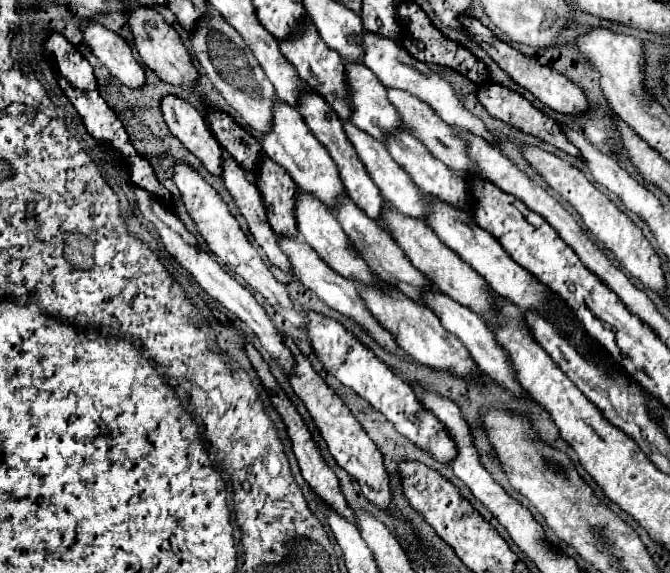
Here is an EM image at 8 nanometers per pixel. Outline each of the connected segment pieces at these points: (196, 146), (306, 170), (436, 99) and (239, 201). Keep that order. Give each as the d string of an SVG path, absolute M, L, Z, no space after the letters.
M168 94L160 100L160 110L164 114L164 122L168 124L170 132L196 156L200 162L214 174L220 176L220 156L222 146L212 136L208 124L204 122L202 114L190 106L186 100Z
M278 98L274 100L274 106L272 106L272 126L262 136L262 150L276 164L280 164L284 170L288 170L292 180L302 190L314 192L330 208L332 208L332 200L336 200L336 192L344 192L344 186L338 178L338 168L336 168L334 160L330 158L328 150L314 138L314 134L306 126L304 118L300 116L300 112L296 108L292 108L290 104L284 104Z
M364 30L362 32L362 50L364 50L364 56L362 56L362 64L366 64L374 74L376 78L384 84L384 86L392 86L392 88L400 88L400 90L406 90L406 92L412 92L414 96L418 96L420 100L424 100L426 104L430 104L430 108L446 122L446 124L454 124L454 126L460 126L462 130L468 130L476 136L482 136L486 138L488 142L494 144L494 138L492 134L488 132L488 128L476 118L472 116L468 110L462 108L456 92L452 90L452 86L442 80L436 72L430 70L428 64L416 60L414 56L410 56L404 48L400 48L392 38L386 38L386 36L380 36L378 32L370 32L370 30Z
M228 154L222 156L222 182L226 190L232 194L240 214L246 218L252 236L256 238L260 248L266 252L268 260L280 270L284 270L286 274L290 274L290 266L286 264L288 258L276 244L276 236L268 224L264 202L256 184L248 180L248 172Z

